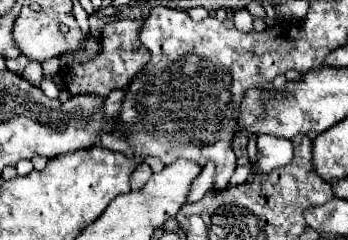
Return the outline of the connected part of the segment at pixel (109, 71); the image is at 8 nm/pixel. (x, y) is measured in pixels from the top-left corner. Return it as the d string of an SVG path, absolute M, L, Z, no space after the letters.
M119 20L119 24L107 24L101 34L101 46L103 52L85 64L77 64L73 70L63 70L61 76L67 84L67 90L71 94L97 94L97 96L109 96L111 90L125 88L151 60L151 52L141 44L139 32L143 28L143 20Z

